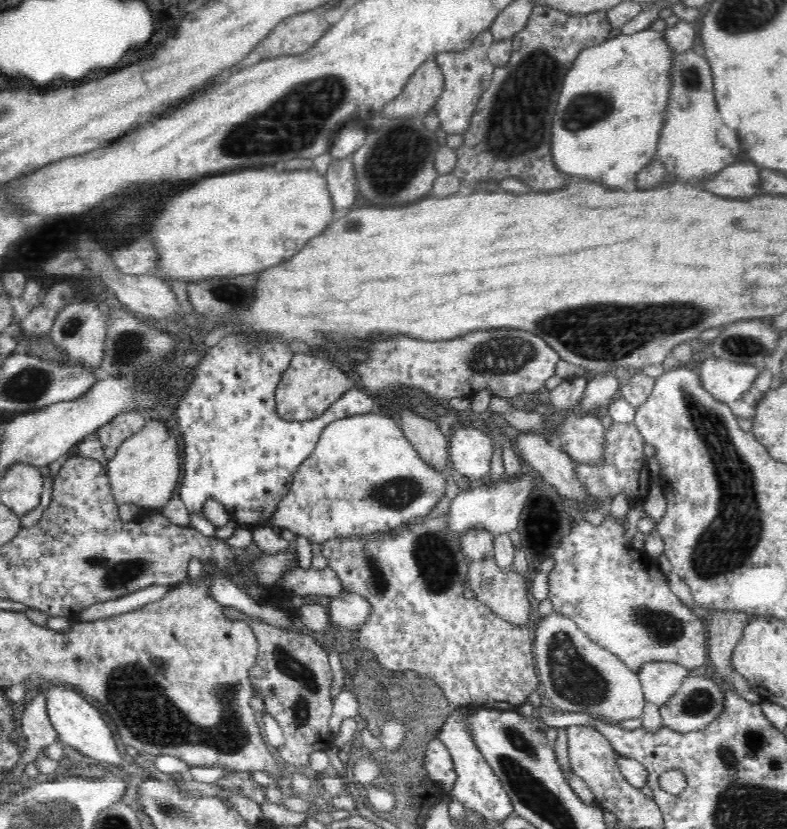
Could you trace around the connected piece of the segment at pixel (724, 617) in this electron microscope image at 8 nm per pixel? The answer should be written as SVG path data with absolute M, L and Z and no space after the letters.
M712 611L708 616L708 648L710 662L731 689L743 695L748 702L759 703L762 698L744 676L732 669L732 655L741 640L745 624L750 619L741 611Z

